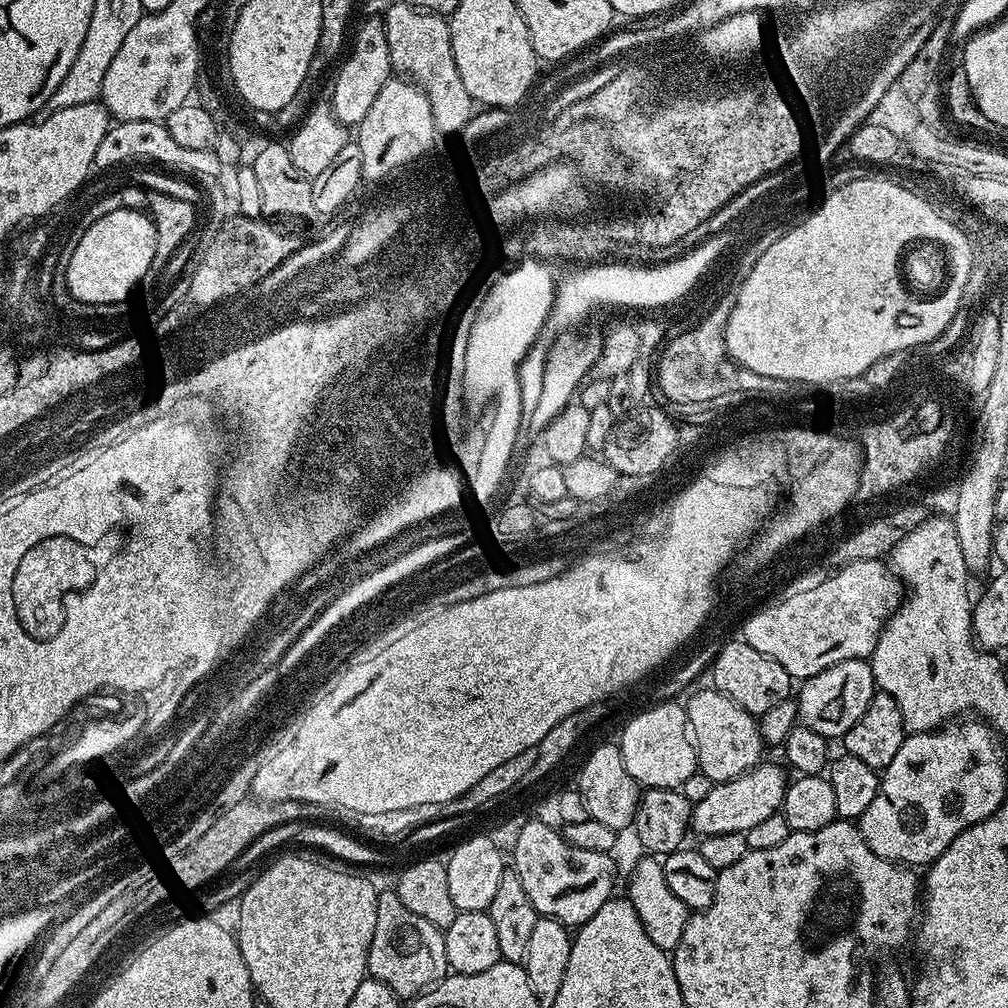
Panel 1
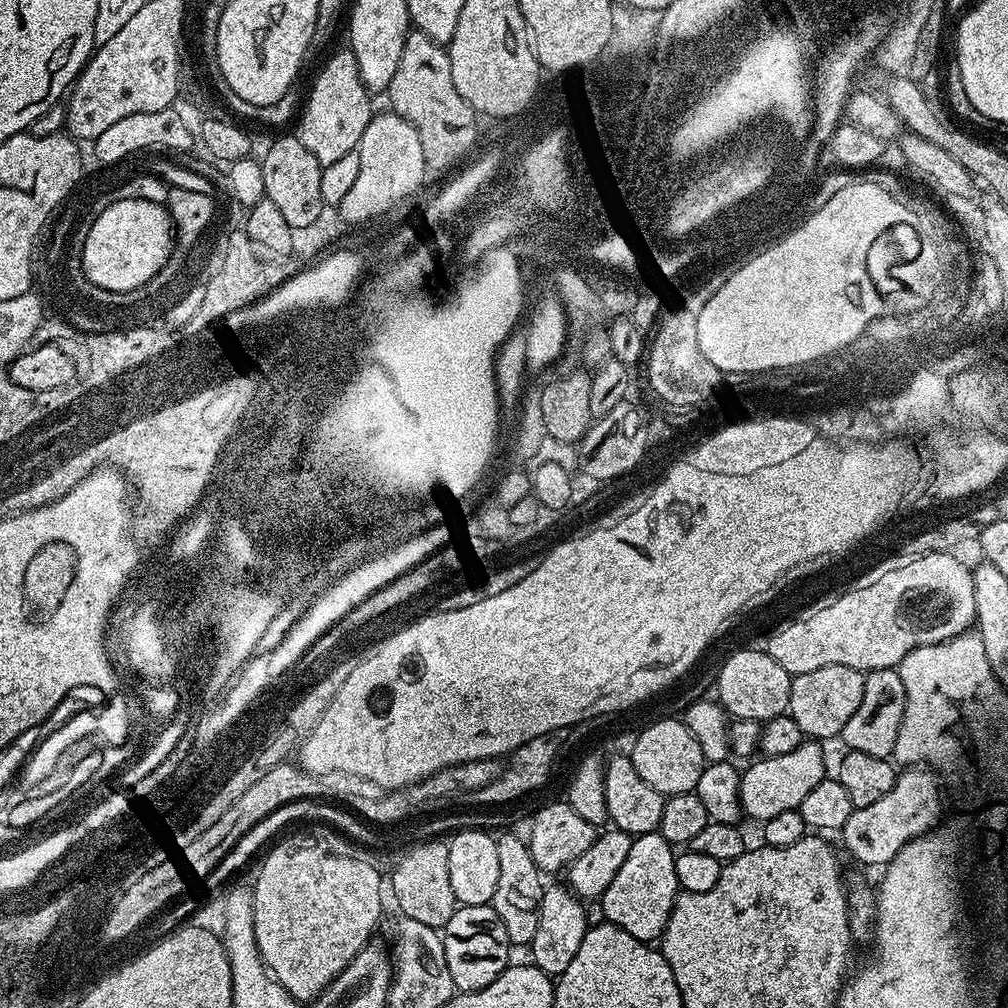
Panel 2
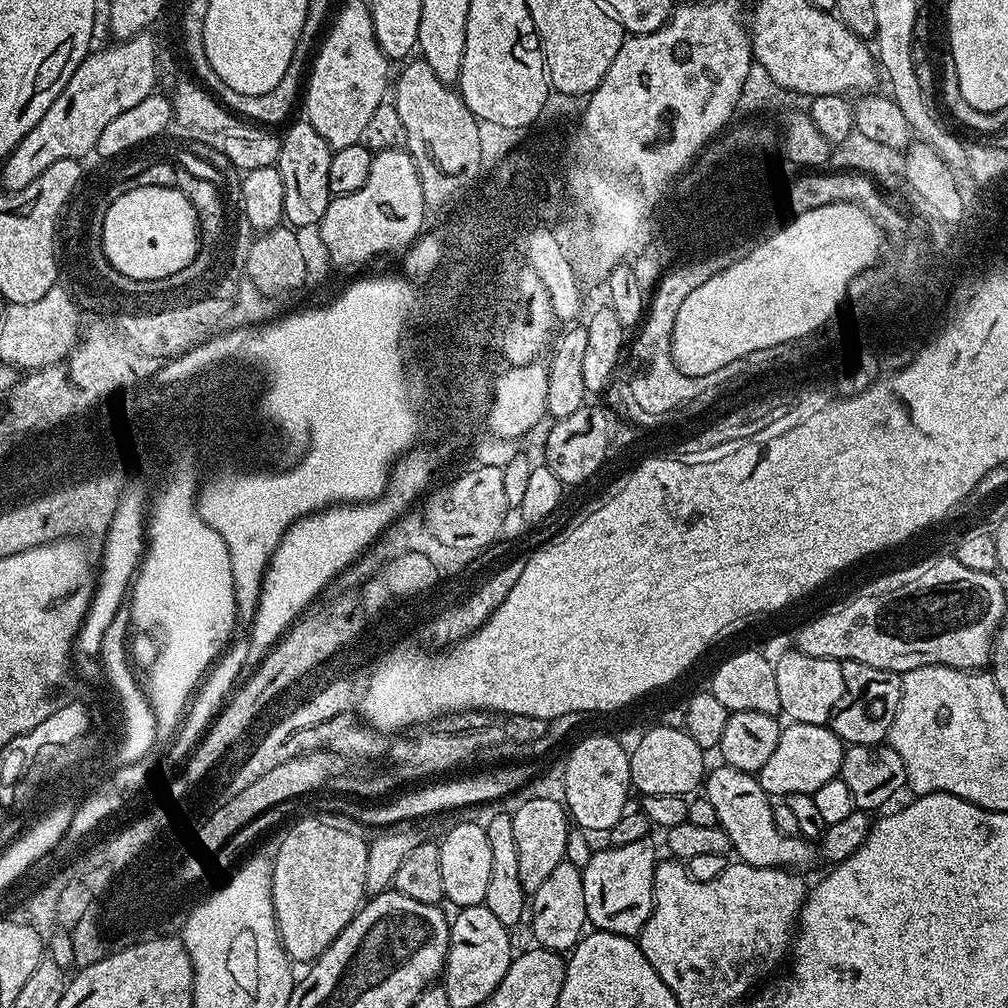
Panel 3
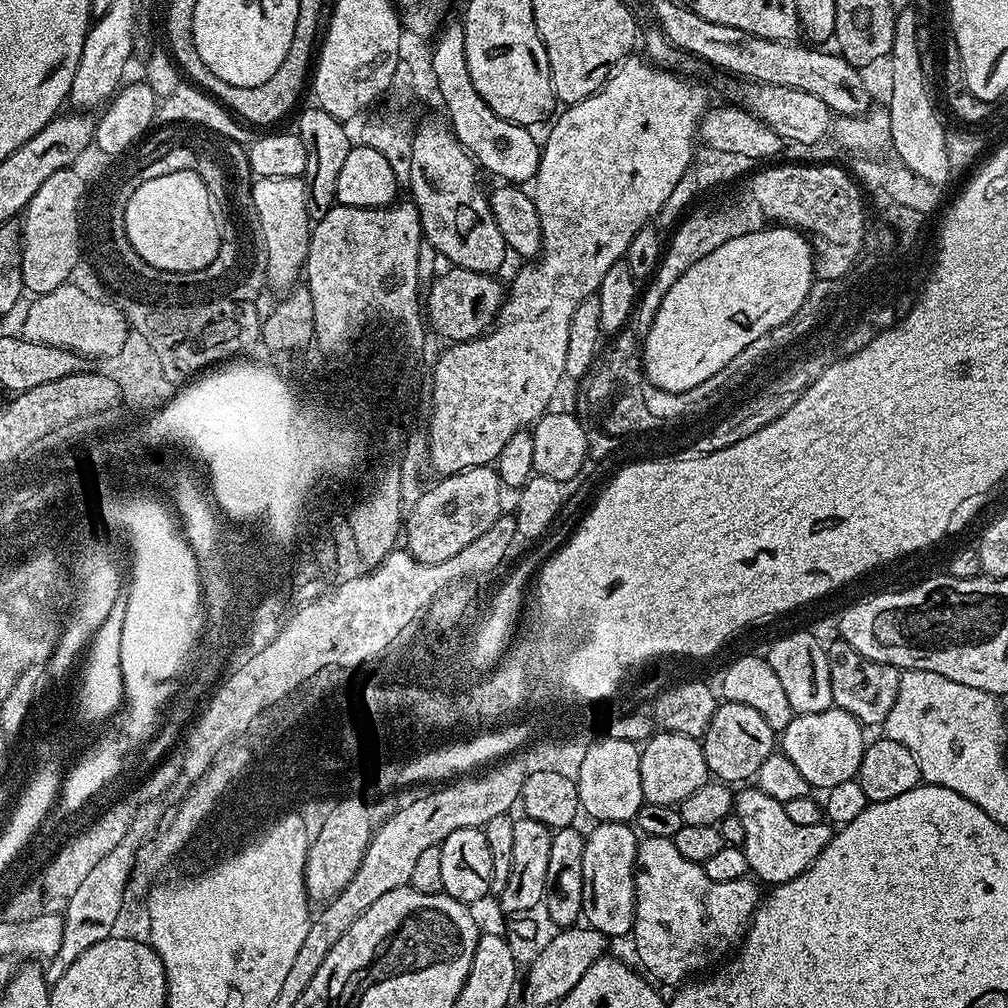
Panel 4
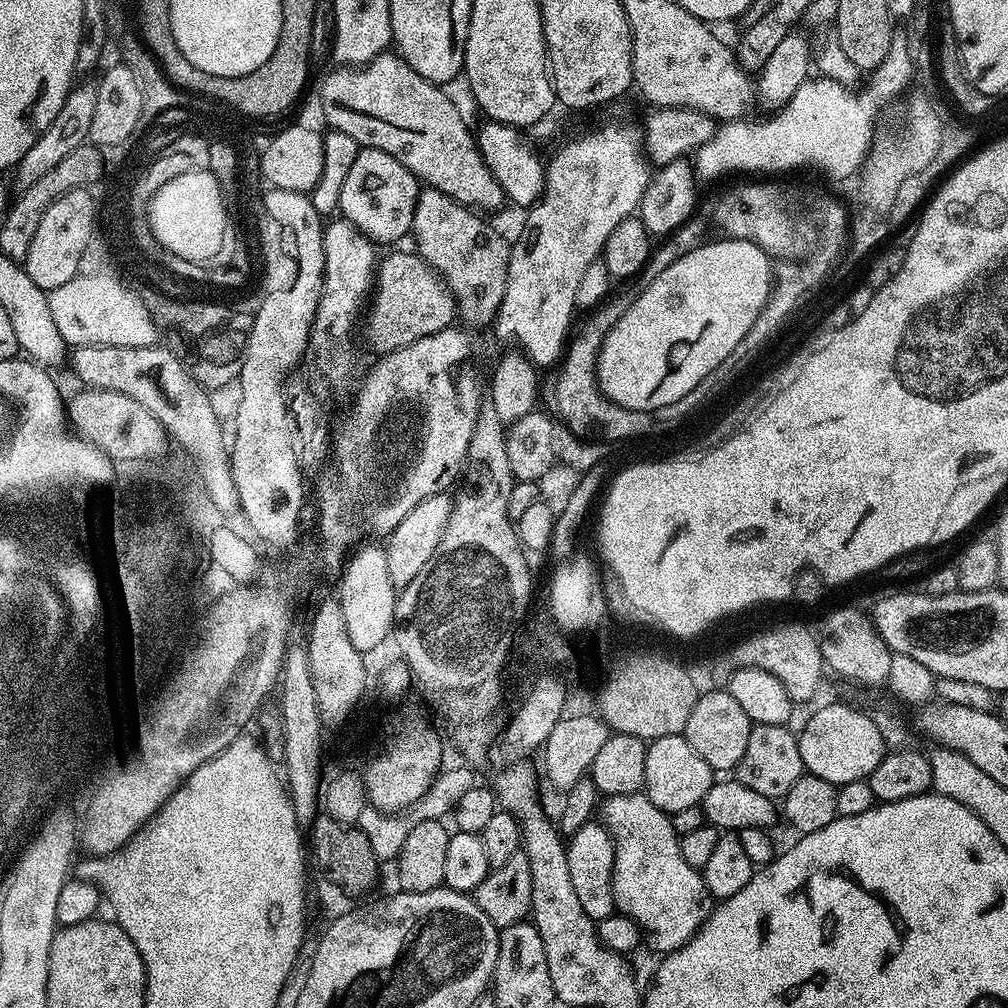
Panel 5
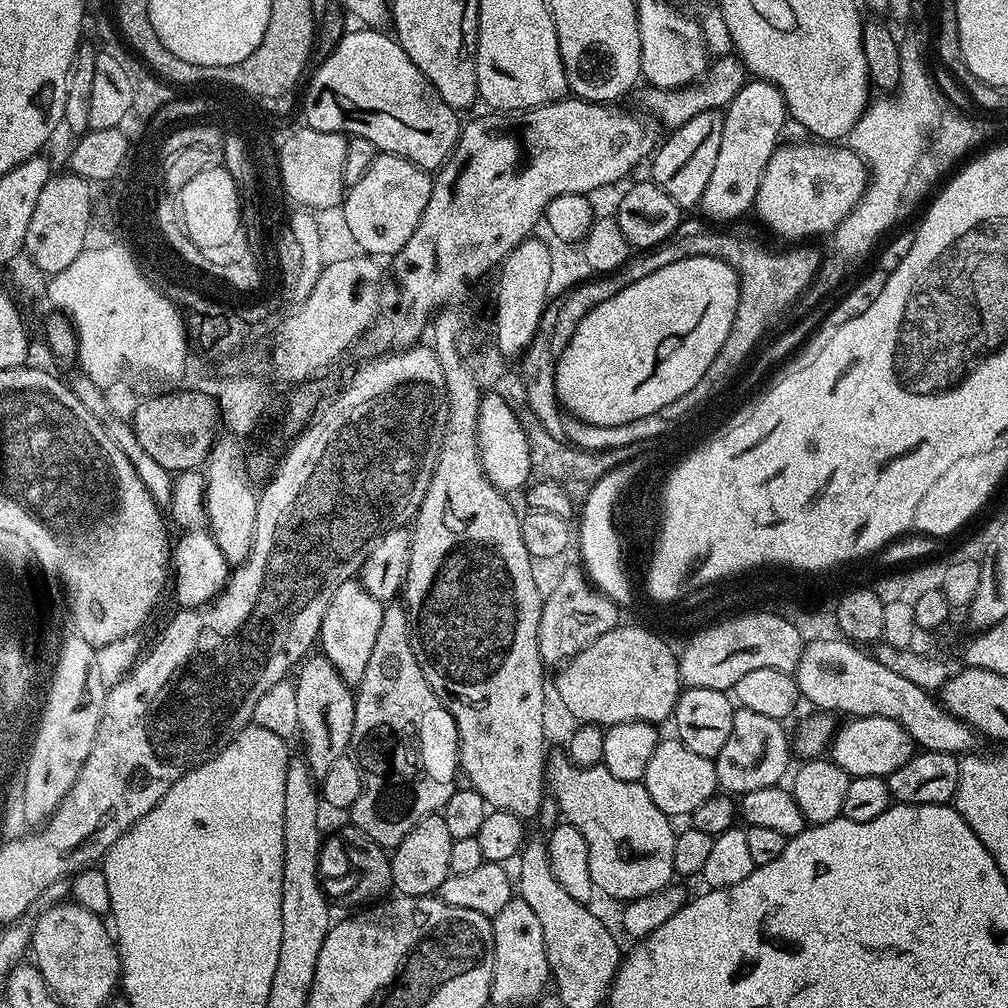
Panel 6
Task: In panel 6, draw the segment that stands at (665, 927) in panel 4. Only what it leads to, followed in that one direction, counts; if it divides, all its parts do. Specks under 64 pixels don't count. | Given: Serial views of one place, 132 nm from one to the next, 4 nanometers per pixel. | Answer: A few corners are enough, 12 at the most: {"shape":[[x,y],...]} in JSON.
{"shape":[[547,761],[593,885],[627,902],[673,883],[677,829],[640,782]]}

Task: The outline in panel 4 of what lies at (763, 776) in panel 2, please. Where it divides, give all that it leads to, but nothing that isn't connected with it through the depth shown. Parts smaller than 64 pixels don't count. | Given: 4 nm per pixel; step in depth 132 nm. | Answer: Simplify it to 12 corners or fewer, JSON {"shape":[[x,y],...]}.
{"shape":[[833,706],[793,715],[778,748],[809,786],[856,779],[865,725]]}

